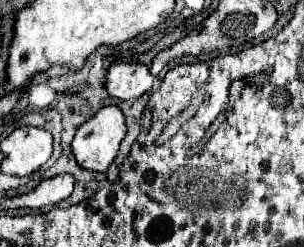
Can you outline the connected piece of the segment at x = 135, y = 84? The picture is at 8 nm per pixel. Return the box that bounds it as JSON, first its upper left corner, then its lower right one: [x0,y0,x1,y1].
[106,62,154,100]

